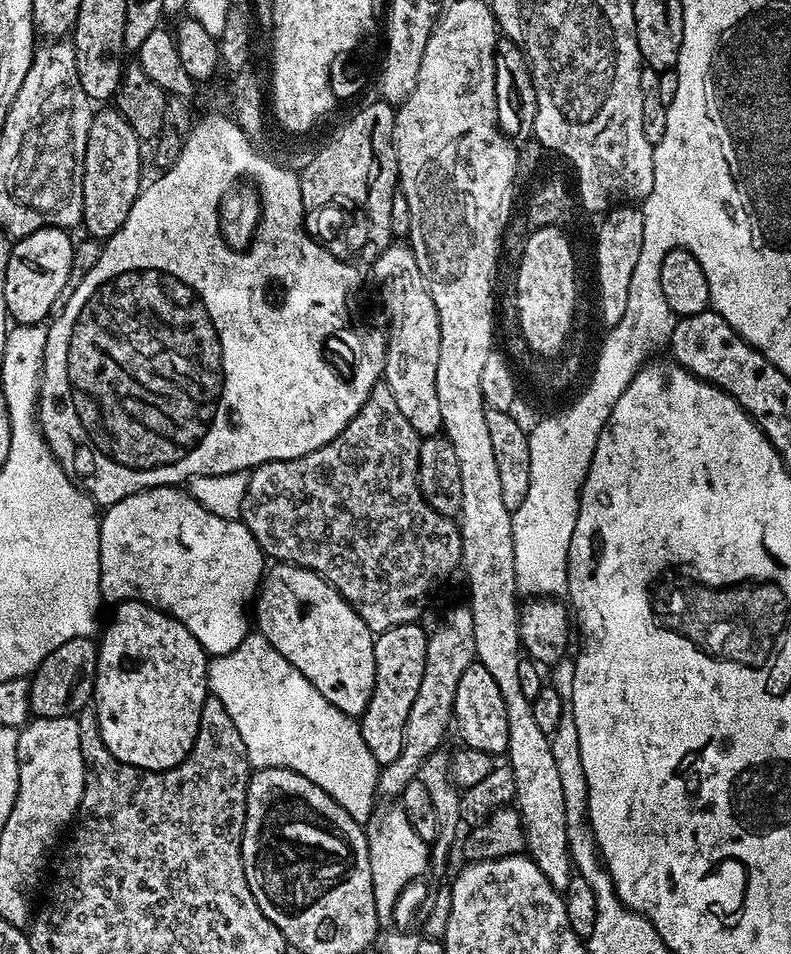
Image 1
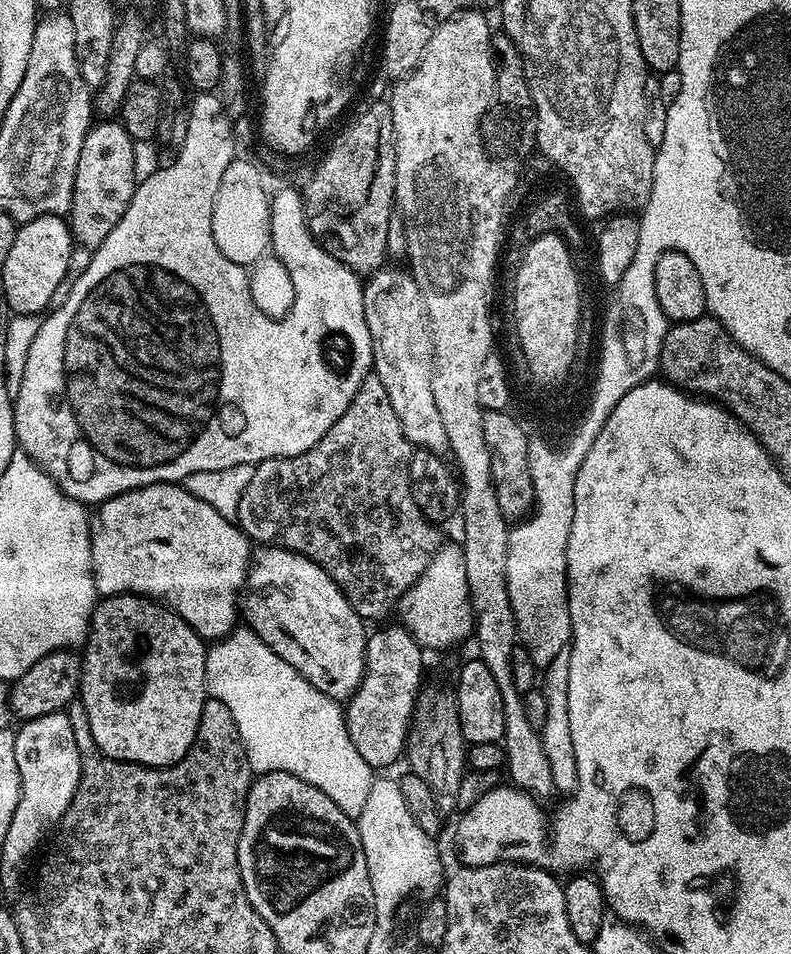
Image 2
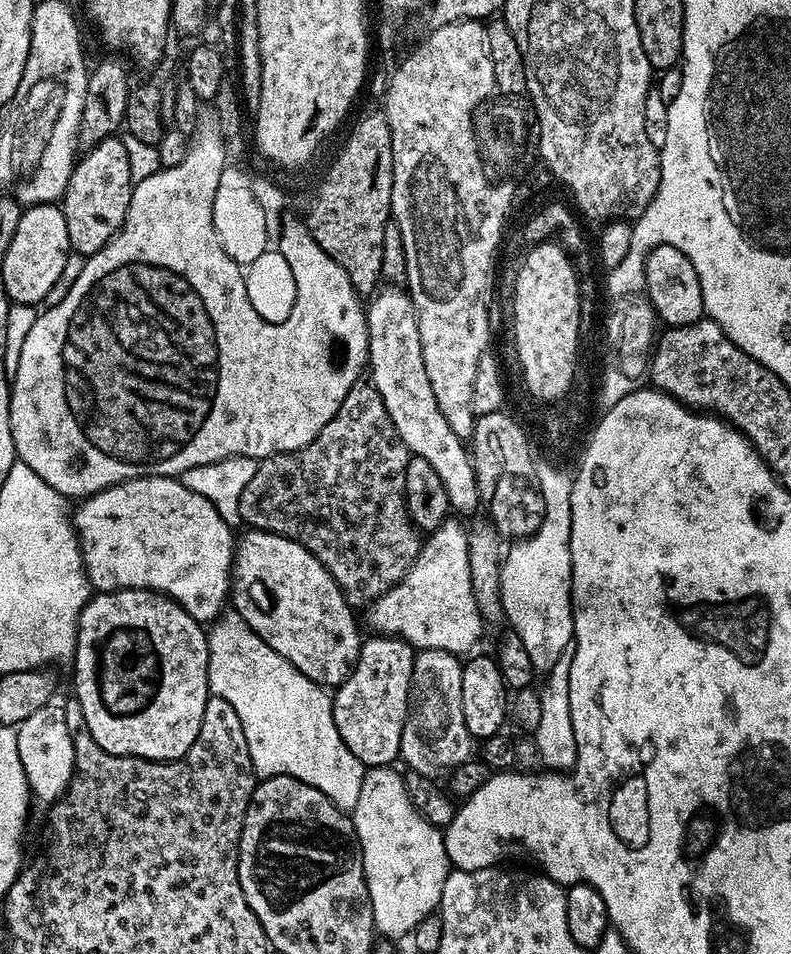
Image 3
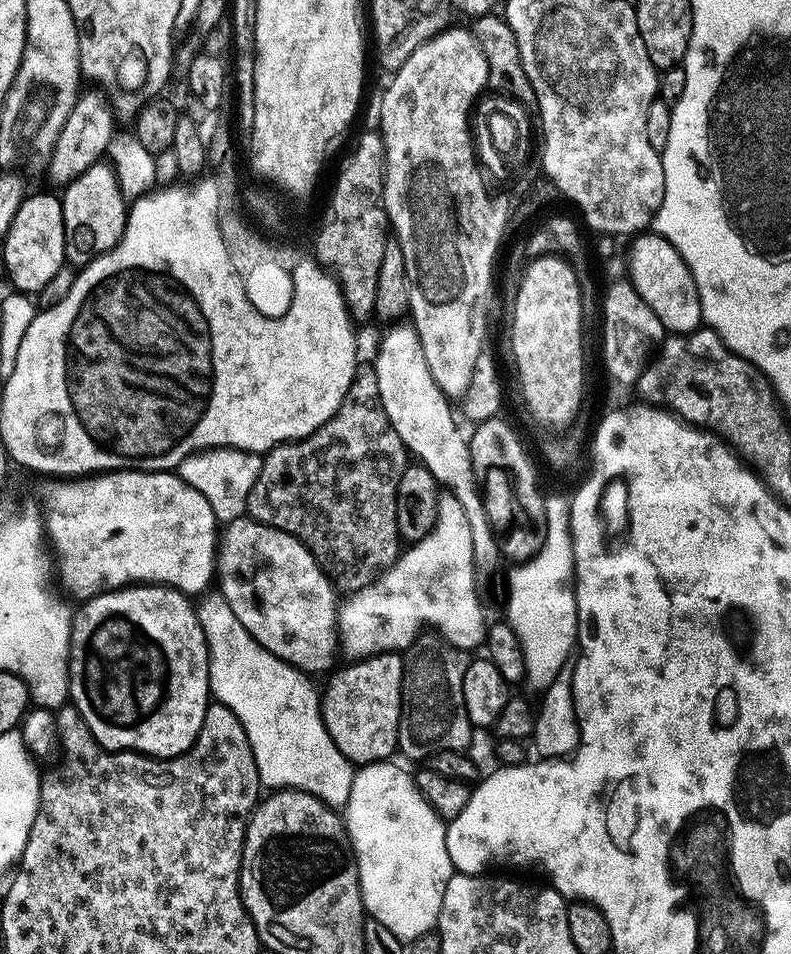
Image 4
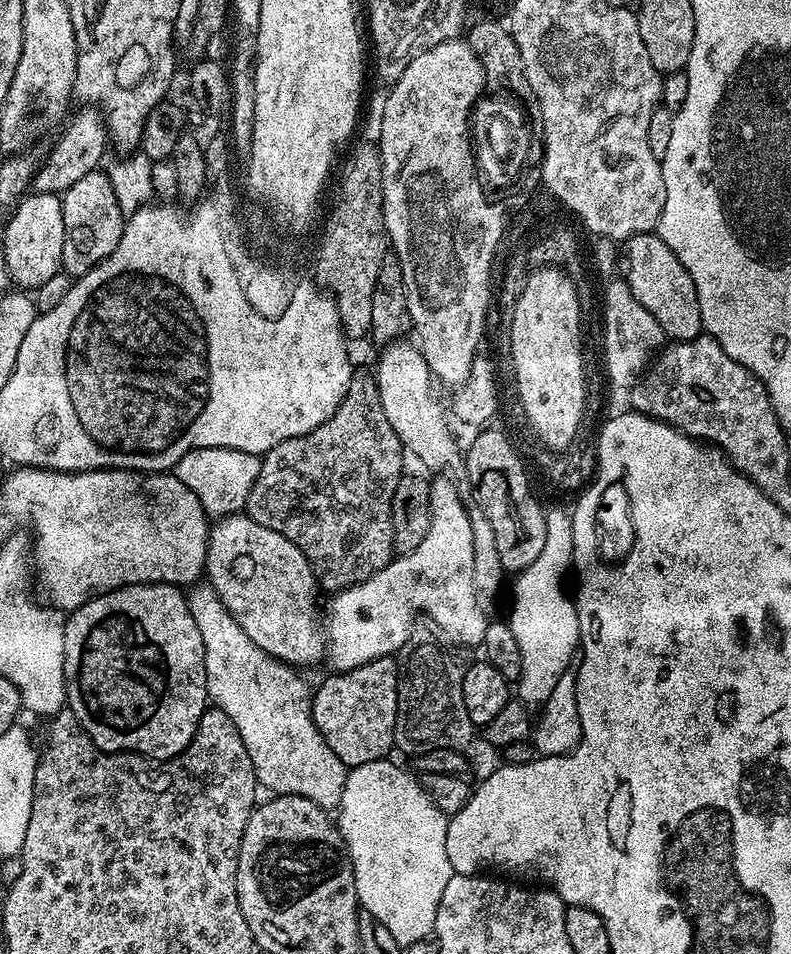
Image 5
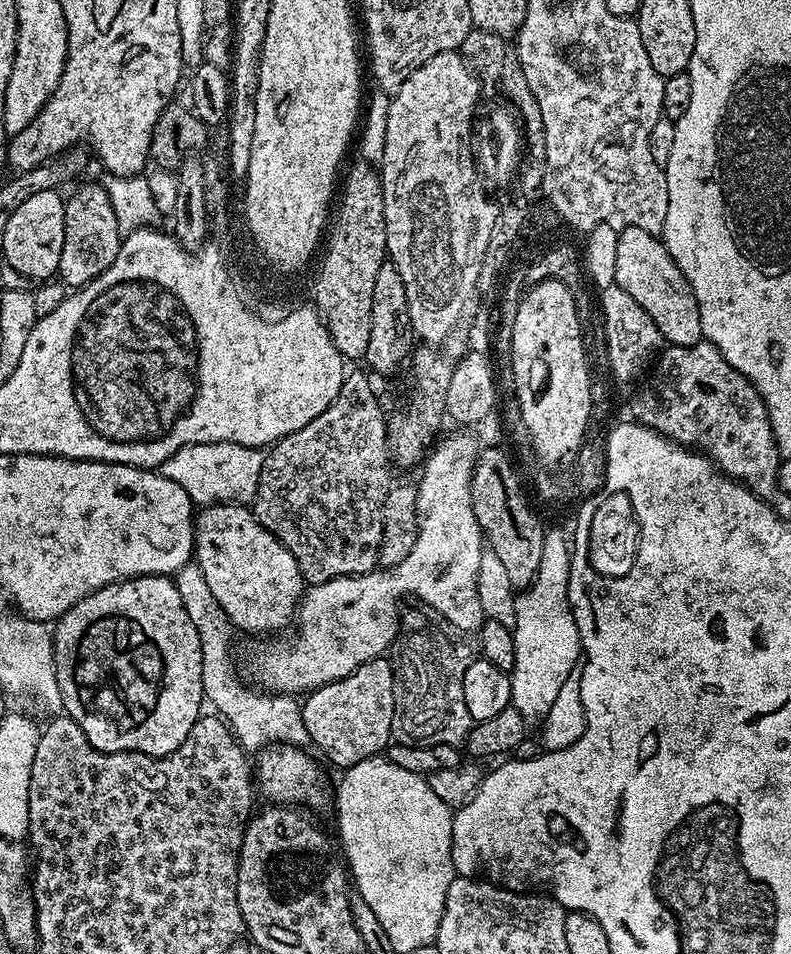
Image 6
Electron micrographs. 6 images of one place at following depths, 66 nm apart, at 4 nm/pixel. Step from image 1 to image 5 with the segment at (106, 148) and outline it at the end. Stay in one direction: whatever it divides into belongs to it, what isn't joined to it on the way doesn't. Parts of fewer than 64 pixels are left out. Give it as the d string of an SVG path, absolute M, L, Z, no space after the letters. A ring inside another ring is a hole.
M101 170L86 174L86 178L74 182L70 190L62 193L60 205L64 227L60 262L63 271L73 278L79 278L114 254L114 246L118 246L124 233L126 217L119 209L110 178Z

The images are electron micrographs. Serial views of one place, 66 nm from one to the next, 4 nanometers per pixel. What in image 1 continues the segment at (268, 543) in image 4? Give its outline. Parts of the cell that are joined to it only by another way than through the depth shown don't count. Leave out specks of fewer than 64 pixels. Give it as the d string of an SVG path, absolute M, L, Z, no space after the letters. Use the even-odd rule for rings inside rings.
M273 563L256 594L254 624L326 702L353 718L364 713L374 688L374 633L330 582L297 564Z

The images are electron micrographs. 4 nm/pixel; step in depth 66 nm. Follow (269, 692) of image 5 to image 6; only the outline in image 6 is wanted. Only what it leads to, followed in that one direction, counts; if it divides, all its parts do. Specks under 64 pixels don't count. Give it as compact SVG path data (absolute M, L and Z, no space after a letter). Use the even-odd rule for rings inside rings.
M190 562L182 566L182 570L174 573L174 579L182 606L186 606L186 614L190 614L190 622L194 622L194 630L198 630L198 638L202 642L202 682L207 703L213 704L217 708L213 709L228 721L228 727L235 732L240 747L260 750L277 742L307 745L309 739L302 722L299 699L288 694L269 694L264 690L251 692L248 688L244 689L239 678L234 676L232 660L228 657L232 652L234 629L226 610L218 606L218 598L214 598L199 564Z

